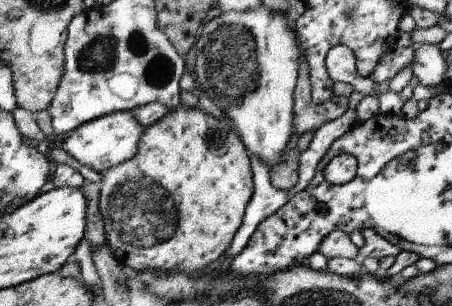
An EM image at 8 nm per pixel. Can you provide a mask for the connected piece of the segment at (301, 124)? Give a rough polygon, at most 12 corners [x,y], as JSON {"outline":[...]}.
{"outline":[[301,54],[292,97],[292,132],[314,133],[345,112],[317,112],[310,99],[308,66]]}

